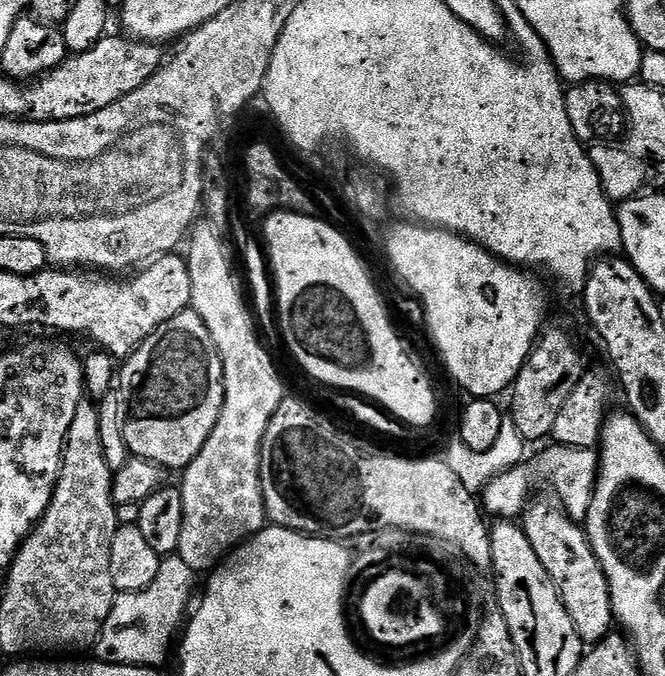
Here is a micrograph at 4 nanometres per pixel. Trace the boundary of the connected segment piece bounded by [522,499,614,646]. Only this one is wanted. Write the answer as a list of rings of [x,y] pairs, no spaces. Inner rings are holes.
[[[555,499],[538,500],[529,503],[523,513],[524,533],[530,538],[530,546],[534,546],[534,554],[538,554],[542,566],[546,566],[554,586],[560,591],[570,622],[574,622],[574,630],[578,630],[585,646],[595,646],[613,631],[612,587],[583,527],[571,520]]]

